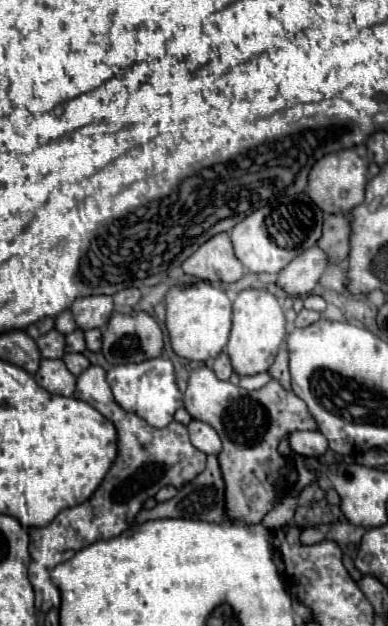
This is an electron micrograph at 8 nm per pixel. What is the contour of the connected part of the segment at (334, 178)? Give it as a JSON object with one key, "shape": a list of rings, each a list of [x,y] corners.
{"shape":[[[342,149],[324,155],[310,169],[306,193],[324,213],[348,213],[364,201],[364,187],[368,181],[368,161],[362,159],[354,149]]]}

